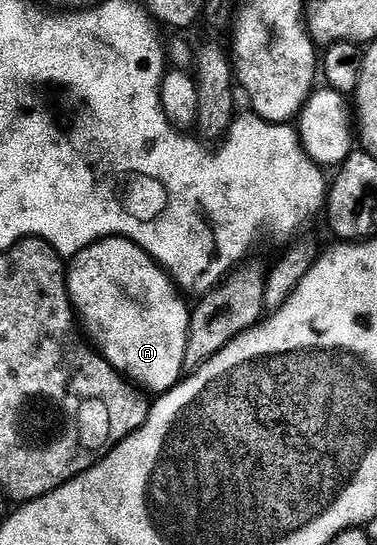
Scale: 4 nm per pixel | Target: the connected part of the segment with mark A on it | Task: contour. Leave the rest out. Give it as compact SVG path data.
M126 237L101 239L91 244L74 256L67 267L67 292L71 294L71 305L81 320L82 330L89 336L90 342L98 348L103 358L112 363L130 382L148 392L155 391L154 393L169 391L184 378L183 362L191 328L191 323L185 323L184 337L183 325L163 325L163 309L159 307L153 307L157 323L151 325L151 303L157 303L153 299L153 291L157 285L155 281L163 283L161 277L166 275L167 272L138 243L133 243Z

